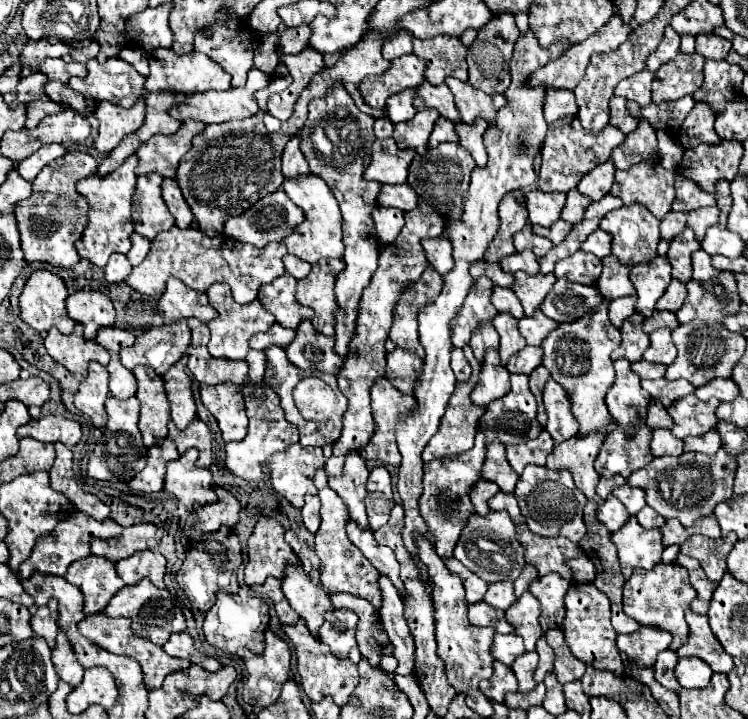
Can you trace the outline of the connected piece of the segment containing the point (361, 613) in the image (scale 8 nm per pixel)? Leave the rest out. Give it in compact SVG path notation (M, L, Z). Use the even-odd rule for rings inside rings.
M332 594L330 596L334 608L350 608L356 612L359 622L356 630L356 640L360 653L364 658L374 664L374 668L380 666L382 656L392 654L392 644L388 644L388 634L380 624L380 616L376 608L358 596L352 594Z

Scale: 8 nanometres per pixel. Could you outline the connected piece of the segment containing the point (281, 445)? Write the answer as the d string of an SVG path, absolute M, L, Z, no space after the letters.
M246 382L244 384L244 402L246 402L248 418L250 418L248 434L240 442L228 442L226 444L224 462L226 462L226 468L234 476L244 478L246 482L264 482L264 480L268 480L268 474L264 474L264 470L262 470L264 460L268 456L272 456L274 452L282 452L290 444L296 444L298 442L298 428L284 418L278 396L266 384Z

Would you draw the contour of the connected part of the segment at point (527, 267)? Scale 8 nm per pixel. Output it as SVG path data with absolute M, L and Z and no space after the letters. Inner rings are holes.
M522 250L522 252L506 256L504 260L500 260L500 266L504 268L504 272L510 272L510 274L522 270L522 272L534 276L534 274L540 272L538 270L538 258L532 252L528 252L528 250Z

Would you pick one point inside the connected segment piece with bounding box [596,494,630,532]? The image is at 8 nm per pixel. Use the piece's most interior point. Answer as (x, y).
(611, 513)

